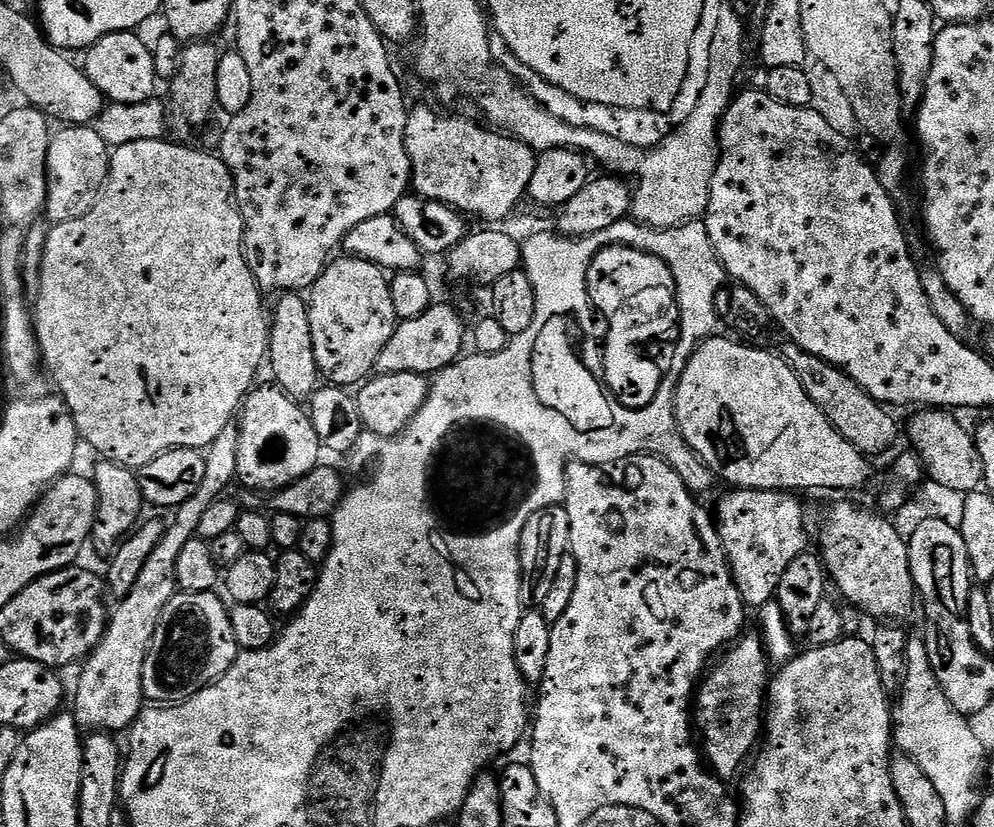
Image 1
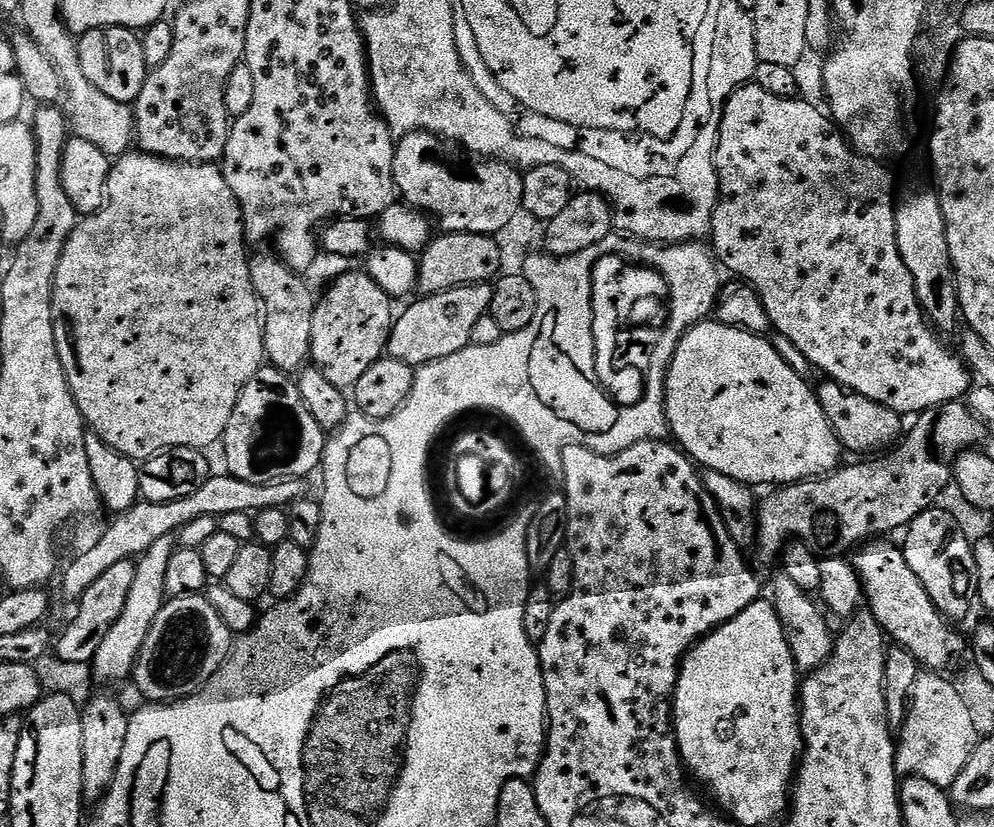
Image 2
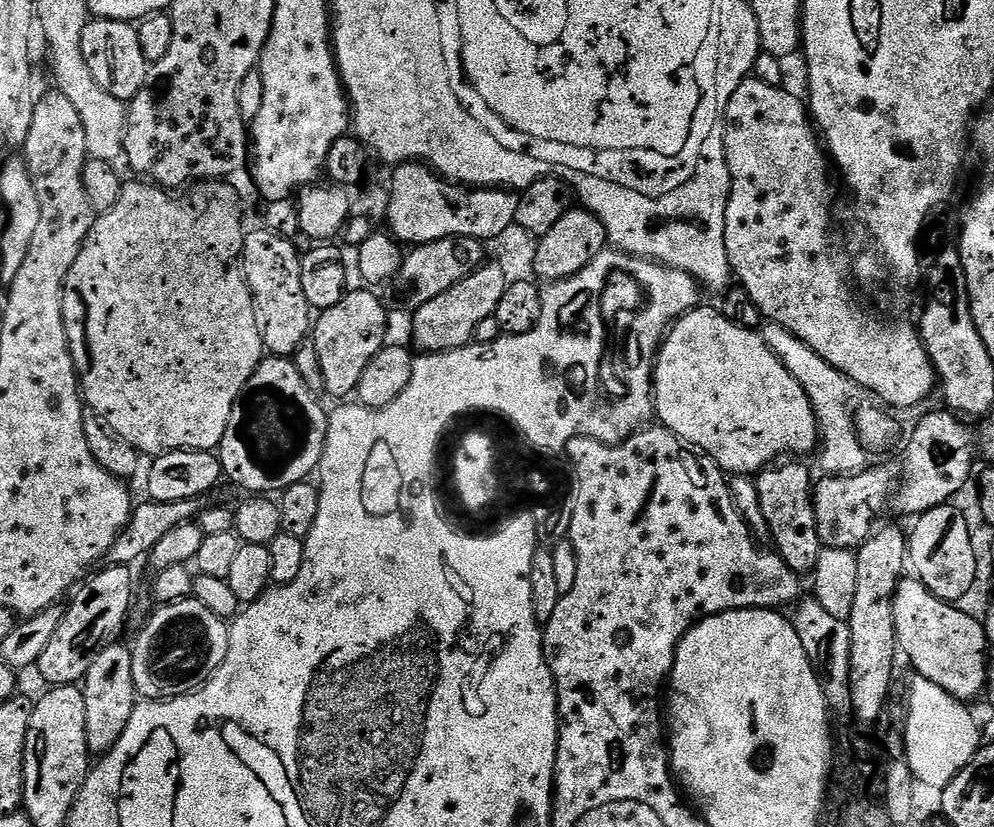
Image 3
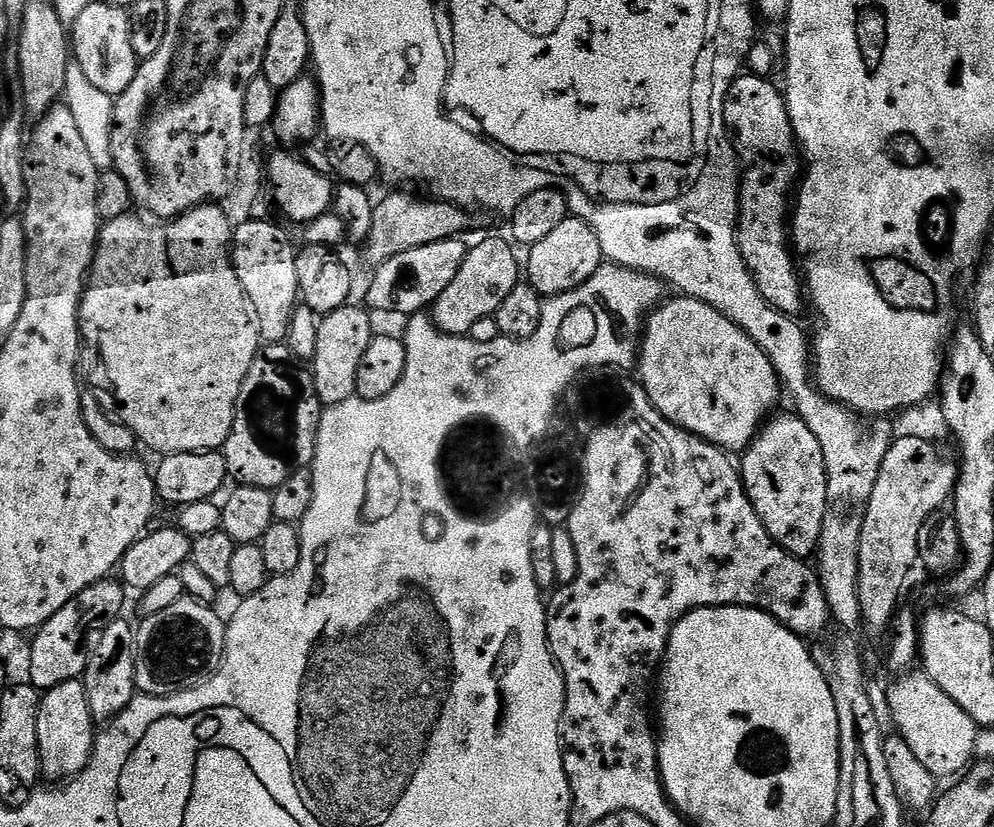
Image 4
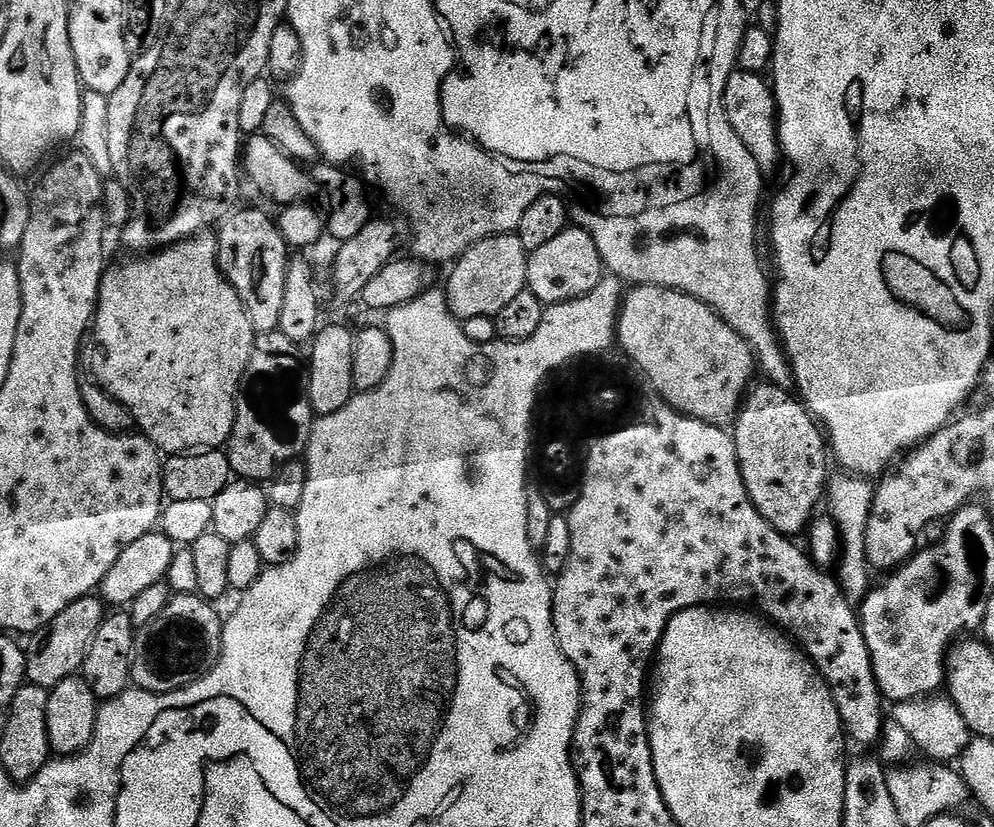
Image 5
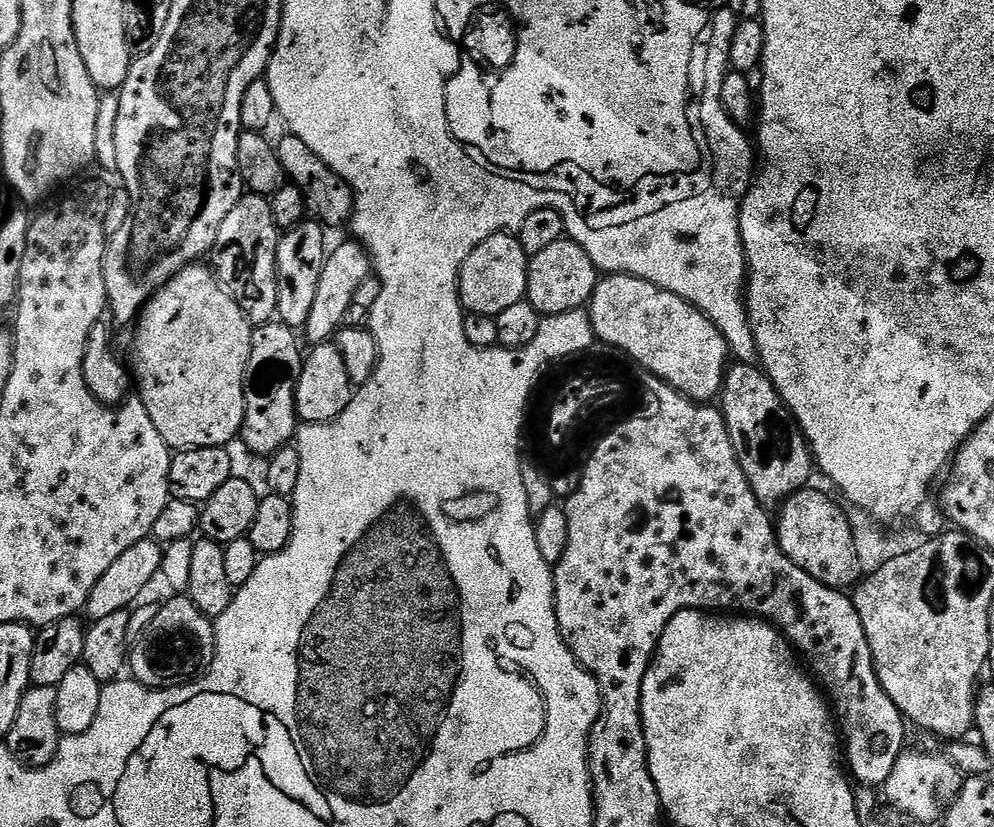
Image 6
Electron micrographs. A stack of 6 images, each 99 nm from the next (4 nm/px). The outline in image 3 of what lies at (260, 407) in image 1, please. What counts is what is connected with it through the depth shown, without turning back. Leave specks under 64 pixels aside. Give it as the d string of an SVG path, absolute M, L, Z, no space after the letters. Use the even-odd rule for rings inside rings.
M265 355L252 370L250 382L244 384L234 410L228 415L226 434L220 439L218 455L223 475L228 476L248 494L279 494L285 488L303 484L317 471L328 437L329 413L316 401L317 393L306 386L298 374L295 359L287 356Z

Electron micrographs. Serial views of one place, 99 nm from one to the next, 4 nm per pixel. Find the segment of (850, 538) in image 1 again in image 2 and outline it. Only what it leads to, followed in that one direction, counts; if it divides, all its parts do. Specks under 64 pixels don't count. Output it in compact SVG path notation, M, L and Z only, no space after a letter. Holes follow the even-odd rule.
M888 542L865 543L855 553L854 567L860 576L867 611L880 623L887 639L908 651L920 666L928 670L950 667L966 652L965 638L963 640L958 633L952 632L953 627L937 611L918 574L910 570L903 551L897 545L895 548L884 543Z

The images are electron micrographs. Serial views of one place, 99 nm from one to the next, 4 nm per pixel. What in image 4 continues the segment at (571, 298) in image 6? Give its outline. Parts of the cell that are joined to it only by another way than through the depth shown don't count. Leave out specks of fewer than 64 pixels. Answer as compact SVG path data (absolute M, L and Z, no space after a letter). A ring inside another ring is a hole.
M569 215L566 222L561 222L554 231L546 234L542 242L531 245L527 249L526 280L540 297L566 294L582 282L586 282L605 263L604 251L598 242L598 234L585 220Z

